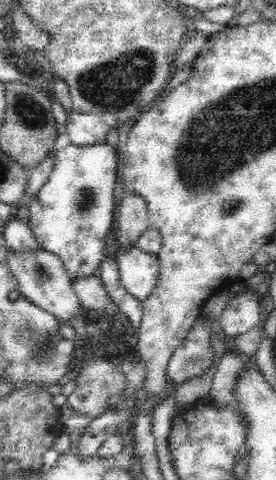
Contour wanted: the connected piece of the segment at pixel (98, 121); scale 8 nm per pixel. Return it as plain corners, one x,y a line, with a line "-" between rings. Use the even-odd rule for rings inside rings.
74,108
66,114
66,136
70,144
92,146
104,144
108,132
112,130
112,120
104,114
84,114

